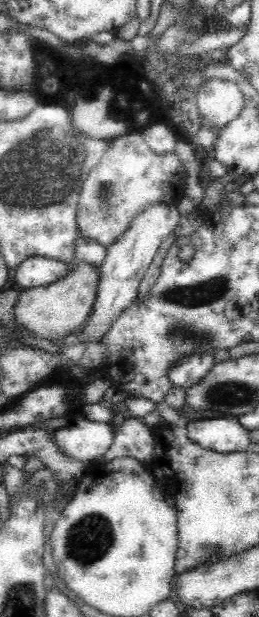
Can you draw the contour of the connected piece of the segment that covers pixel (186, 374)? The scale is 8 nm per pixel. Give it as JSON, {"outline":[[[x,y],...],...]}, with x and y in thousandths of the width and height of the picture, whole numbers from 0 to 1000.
{"outline":[[[768,571],[749,575],[718,575],[703,582],[676,583],[680,593],[649,603],[649,614],[664,618],[664,627],[722,630],[780,618],[799,609],[803,600],[830,590],[822,574]]]}

